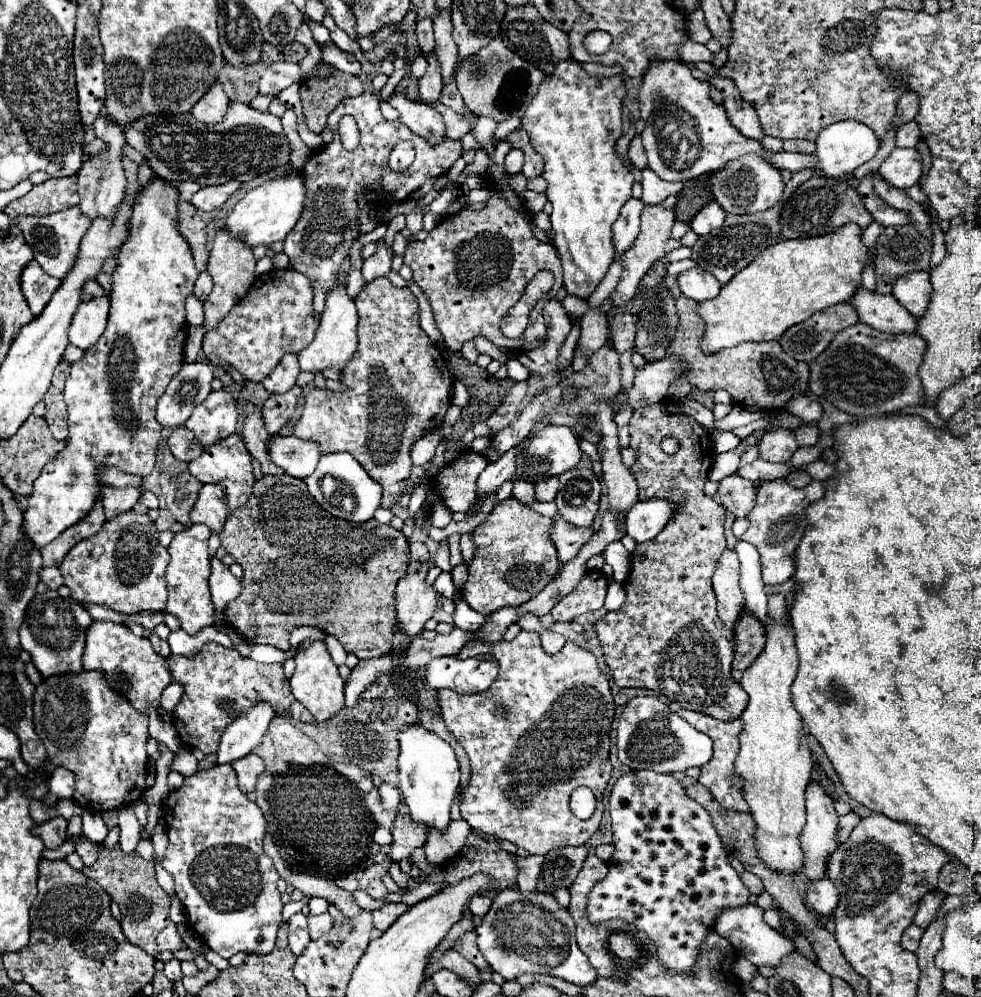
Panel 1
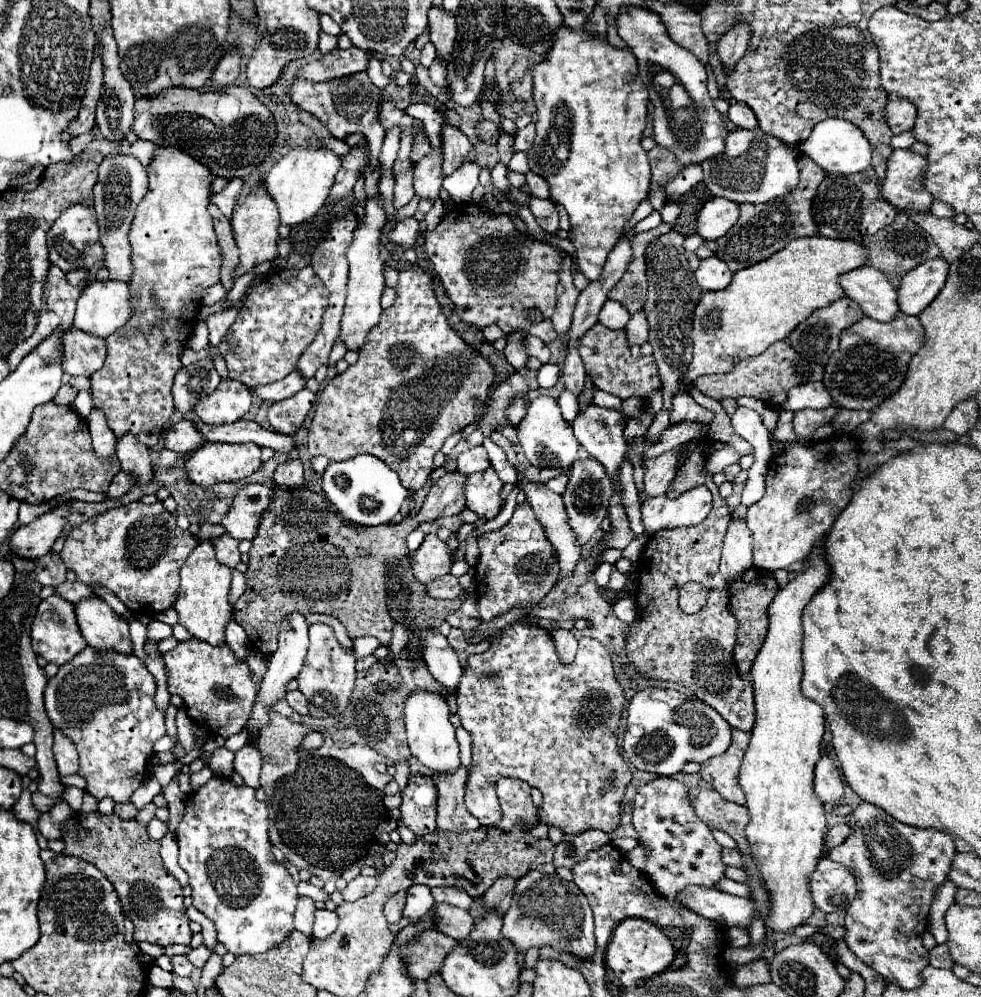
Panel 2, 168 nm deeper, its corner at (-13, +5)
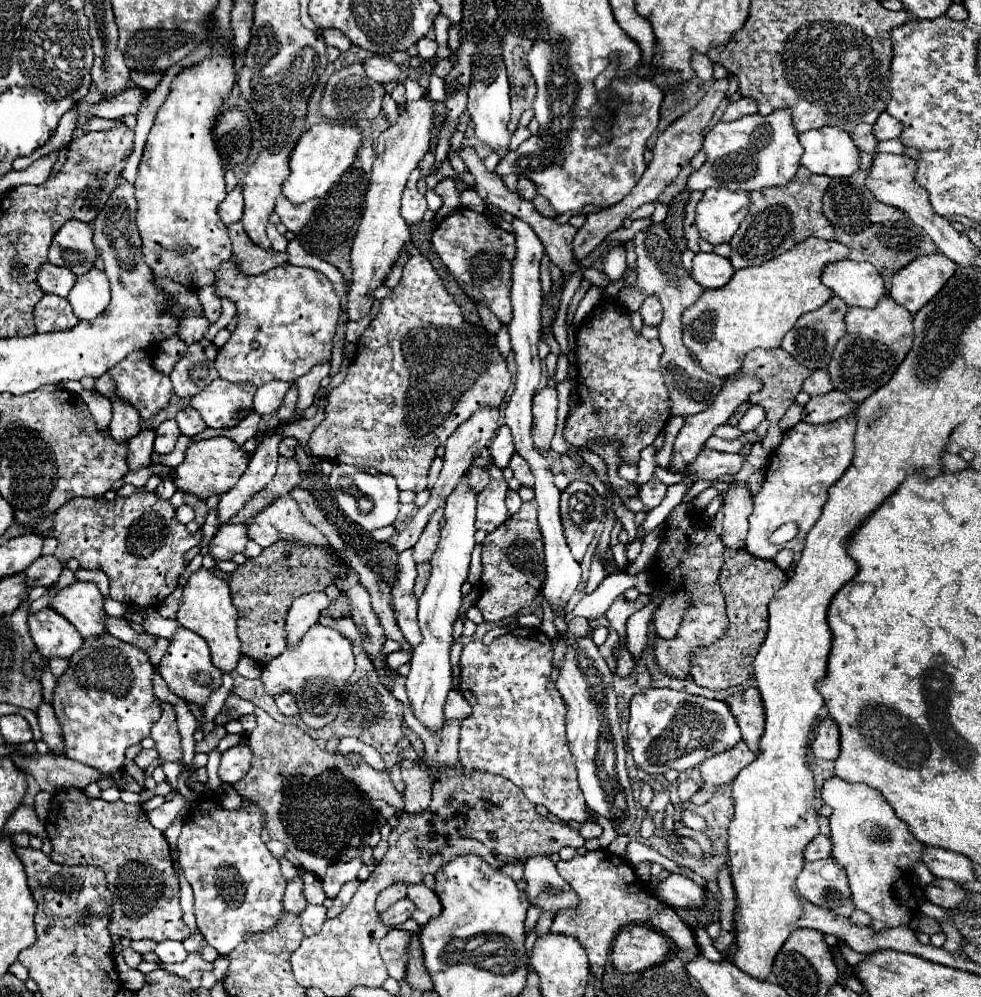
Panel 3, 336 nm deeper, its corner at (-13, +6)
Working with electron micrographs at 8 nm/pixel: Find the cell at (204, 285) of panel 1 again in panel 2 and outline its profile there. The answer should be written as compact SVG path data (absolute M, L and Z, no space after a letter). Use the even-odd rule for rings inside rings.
M217 282L215 286L211 286L211 288L205 292L205 296L203 296L203 304L211 306L211 304L215 304L215 302L223 300L223 296L227 296L227 290Z

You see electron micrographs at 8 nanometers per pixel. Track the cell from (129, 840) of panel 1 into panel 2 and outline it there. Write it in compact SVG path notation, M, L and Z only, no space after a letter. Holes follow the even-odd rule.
M151 774L149 780L143 782L143 784L135 790L135 794L131 796L131 802L135 804L137 810L143 810L159 792L161 792L161 786L159 786L159 782L155 780L155 776Z

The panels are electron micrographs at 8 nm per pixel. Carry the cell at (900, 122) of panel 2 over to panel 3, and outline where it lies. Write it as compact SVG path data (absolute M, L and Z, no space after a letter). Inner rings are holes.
M881 113L877 123L873 125L873 133L879 141L885 141L885 139L895 139L899 137L903 131L903 123L901 121L895 121L895 117L891 117L889 113Z

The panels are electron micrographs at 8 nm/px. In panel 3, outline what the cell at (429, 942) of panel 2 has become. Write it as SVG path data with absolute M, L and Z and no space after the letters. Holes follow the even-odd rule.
M391 929L379 943L381 959L387 967L389 977L401 981L405 979L405 967L407 967L407 947L409 947L409 933L401 929Z

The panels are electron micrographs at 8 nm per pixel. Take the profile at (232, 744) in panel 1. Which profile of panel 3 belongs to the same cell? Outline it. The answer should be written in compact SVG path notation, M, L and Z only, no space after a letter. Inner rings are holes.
M321 591L301 595L289 609L285 631L287 631L287 643L297 645L299 639L305 635L305 631L315 625L321 617L321 613L329 607L329 597Z

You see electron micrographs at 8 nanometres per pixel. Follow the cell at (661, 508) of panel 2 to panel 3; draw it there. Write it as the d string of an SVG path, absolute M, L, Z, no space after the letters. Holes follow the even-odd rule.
M651 479L651 481L647 481L643 485L643 489L639 489L639 499L643 501L643 505L653 509L653 507L657 507L663 501L665 491L667 491L665 483L661 483L659 479Z

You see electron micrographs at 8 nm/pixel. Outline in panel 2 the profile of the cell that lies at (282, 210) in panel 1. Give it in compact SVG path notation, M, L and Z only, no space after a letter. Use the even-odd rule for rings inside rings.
M295 148L287 156L283 156L265 176L263 186L271 194L271 198L277 204L279 220L285 226L299 226L307 220L311 220L319 208L323 206L325 198L329 196L329 190L335 182L335 174L339 170L339 156L323 150L323 148Z

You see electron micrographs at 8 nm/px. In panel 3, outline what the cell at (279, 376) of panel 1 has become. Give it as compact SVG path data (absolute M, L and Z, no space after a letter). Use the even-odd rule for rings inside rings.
M271 381L271 383L265 383L257 389L257 395L253 399L253 407L259 415L271 415L279 409L287 389L291 385L285 383L285 381Z

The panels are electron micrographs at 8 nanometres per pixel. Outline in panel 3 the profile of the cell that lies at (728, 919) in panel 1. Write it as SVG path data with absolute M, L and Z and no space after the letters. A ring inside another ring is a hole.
M671 873L667 879L657 883L651 889L653 897L659 897L665 905L671 907L701 907L703 905L703 887L687 879L685 875Z

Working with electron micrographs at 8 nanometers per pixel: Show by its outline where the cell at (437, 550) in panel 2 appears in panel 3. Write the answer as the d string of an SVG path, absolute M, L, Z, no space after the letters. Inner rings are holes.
M437 509L433 515L431 515L431 521L427 523L427 527L423 529L415 549L413 549L413 559L415 563L425 563L431 559L431 555L435 553L437 549L437 541L439 541L439 519L443 517L443 509Z

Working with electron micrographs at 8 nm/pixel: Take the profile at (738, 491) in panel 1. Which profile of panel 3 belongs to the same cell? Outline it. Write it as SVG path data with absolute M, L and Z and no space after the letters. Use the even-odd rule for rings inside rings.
M703 449L697 459L685 469L685 473L695 475L699 481L719 479L723 475L735 475L741 469L739 453L721 453L713 449Z

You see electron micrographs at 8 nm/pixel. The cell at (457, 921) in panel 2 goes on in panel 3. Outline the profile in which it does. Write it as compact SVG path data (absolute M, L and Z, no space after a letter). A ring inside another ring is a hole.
M423 883L419 885L407 885L407 899L415 905L415 913L411 915L421 927L441 911L441 903L437 895L425 887Z

